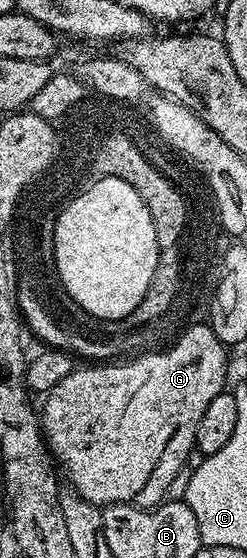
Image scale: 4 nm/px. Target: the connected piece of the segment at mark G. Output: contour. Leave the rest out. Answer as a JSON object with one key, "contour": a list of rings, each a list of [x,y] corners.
{"contour":[[[208,324],[187,327],[178,343],[163,354],[146,354],[119,366],[90,364],[87,370],[75,368],[45,395],[46,403],[40,406],[40,423],[46,449],[64,478],[66,473],[69,489],[92,505],[99,508],[125,502],[143,508],[159,505],[167,497],[166,489],[177,480],[190,450],[192,454],[195,449],[194,433],[200,416],[204,416],[204,408],[227,389],[228,350]]]}

